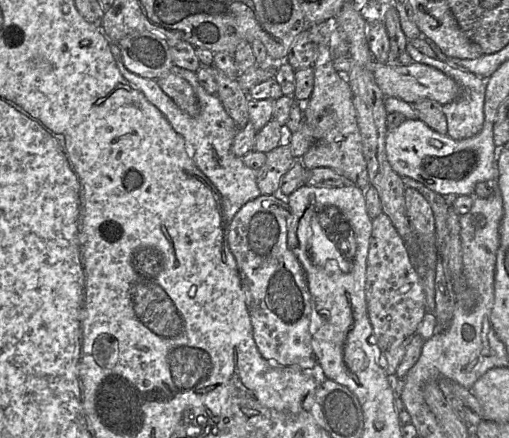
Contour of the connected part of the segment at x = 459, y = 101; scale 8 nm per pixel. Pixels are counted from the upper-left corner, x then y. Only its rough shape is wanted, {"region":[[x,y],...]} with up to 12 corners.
{"region":[[409,40],[414,62],[452,78],[459,96],[442,106],[447,135],[463,140],[484,123],[485,83],[418,51]]}

